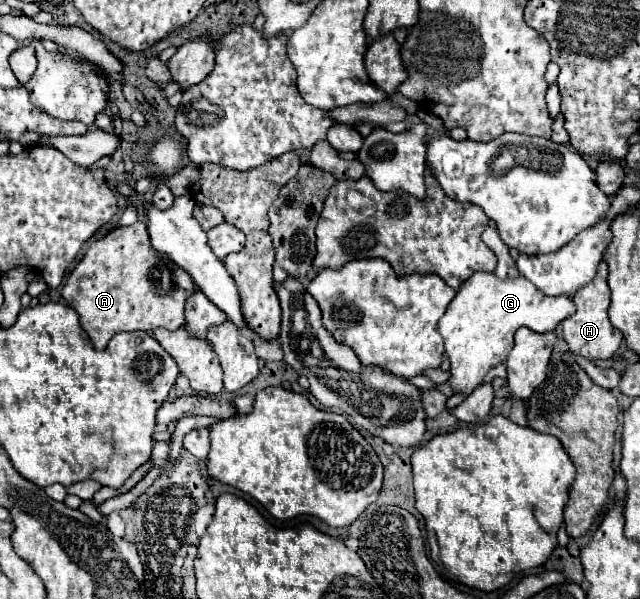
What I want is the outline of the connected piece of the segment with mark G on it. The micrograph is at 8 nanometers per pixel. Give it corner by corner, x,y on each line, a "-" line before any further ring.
474,273
460,285
454,301
438,321
438,331
444,337
446,357
450,361
450,379
446,383
452,387
454,395
468,395
482,385
492,367
506,363
514,347
514,333
520,327
530,327
538,333
554,331
572,313
574,305
570,297
548,297
526,277
498,279
494,273

